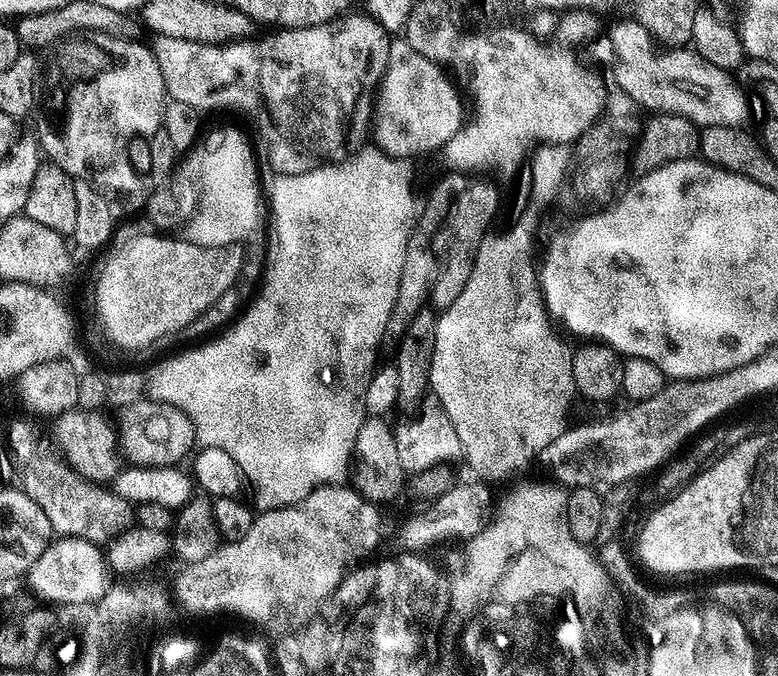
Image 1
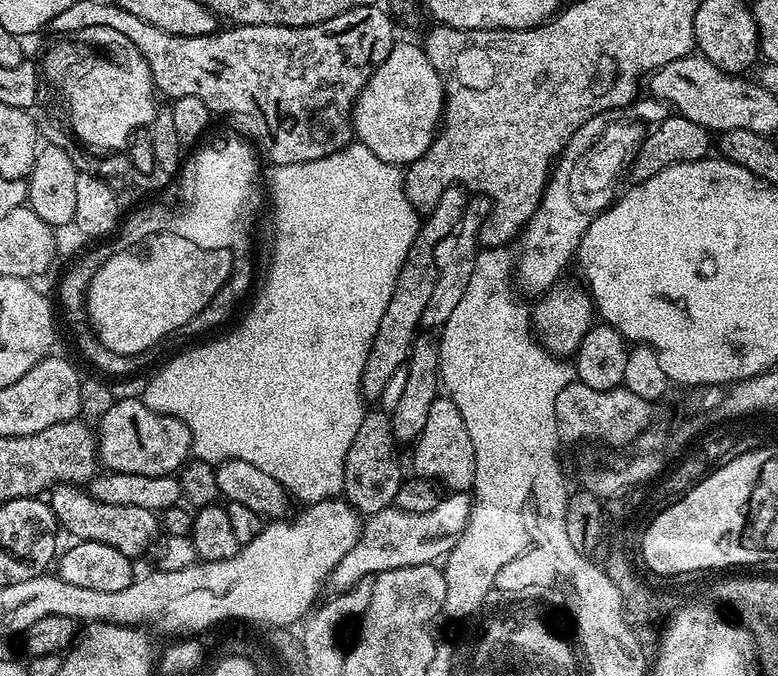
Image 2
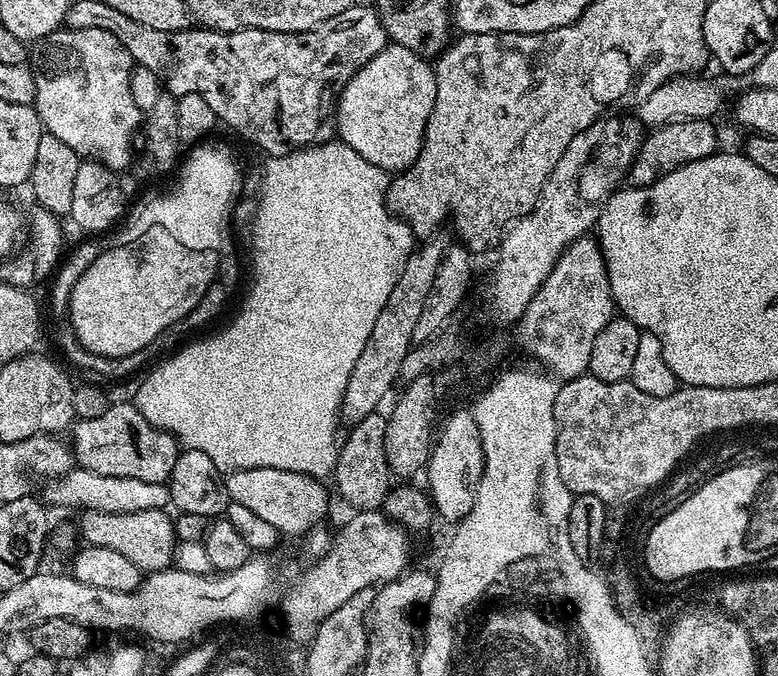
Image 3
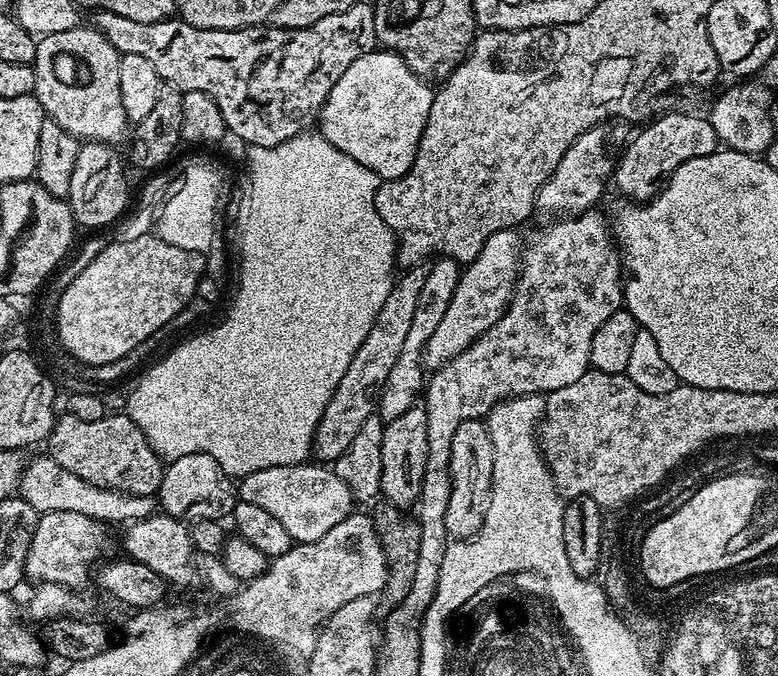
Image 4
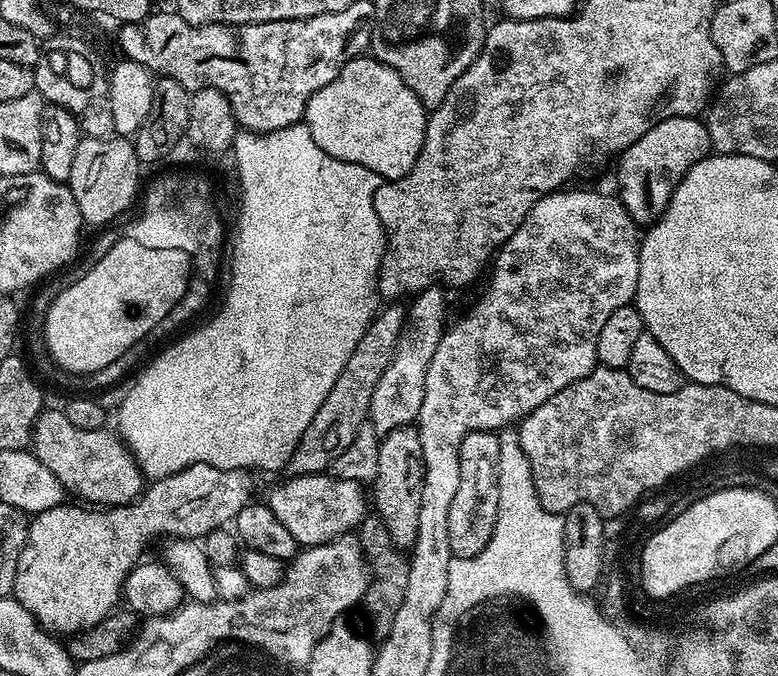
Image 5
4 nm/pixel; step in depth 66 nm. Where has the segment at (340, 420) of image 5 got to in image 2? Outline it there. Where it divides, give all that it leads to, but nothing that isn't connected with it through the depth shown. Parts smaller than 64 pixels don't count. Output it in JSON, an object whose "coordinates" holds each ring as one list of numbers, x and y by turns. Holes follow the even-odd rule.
{"coordinates":[[453,186,445,190,431,212,423,217,410,254,406,254,406,262,402,262,402,270,398,270,398,282,394,282,394,294,390,294,390,306,386,306,386,314,382,314,382,322,378,322,378,334,374,334,374,342,370,346,370,354,362,370,360,391,365,401,379,401,386,382,394,375,394,370,398,370,401,365,407,365,408,354,412,351,412,344,421,327,422,310,426,310,426,302,430,302,430,294,434,291,436,281,434,250,438,242,446,238,448,231,458,226,465,203,465,189]]}

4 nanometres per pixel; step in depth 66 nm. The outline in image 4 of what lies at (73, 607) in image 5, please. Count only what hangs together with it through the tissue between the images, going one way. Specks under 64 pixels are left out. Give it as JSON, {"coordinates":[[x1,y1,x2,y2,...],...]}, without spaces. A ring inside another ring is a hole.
{"coordinates":[[186,454,165,467,158,493,158,504,163,515,183,518,188,522,220,520,227,517,237,503,233,477,227,476,218,462,210,458,210,454],[54,510,45,512,36,521,34,538,30,542,30,550,24,563,25,577,32,582,45,584,61,584,73,590,88,580,88,571,92,563,104,552,104,543,108,540,109,529,103,520,86,518,86,514,78,514,75,510]]}

